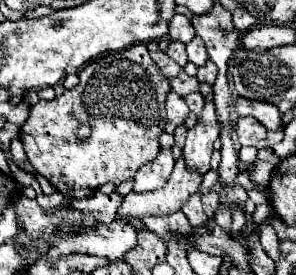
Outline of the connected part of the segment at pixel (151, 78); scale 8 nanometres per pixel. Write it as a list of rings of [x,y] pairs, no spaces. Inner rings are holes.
[[[132,45],[132,49],[126,49],[124,53],[108,53],[92,59],[80,71],[80,83],[74,89],[64,91],[64,95],[54,101],[38,101],[30,109],[30,117],[20,129],[20,141],[24,143],[30,165],[68,199],[90,197],[90,193],[104,183],[118,185],[122,181],[130,181],[140,165],[154,161],[160,153],[158,137],[166,125],[164,99],[168,91],[170,83],[150,59],[146,45]],[[84,121],[92,125],[92,135],[88,141],[78,143],[76,129]]]

